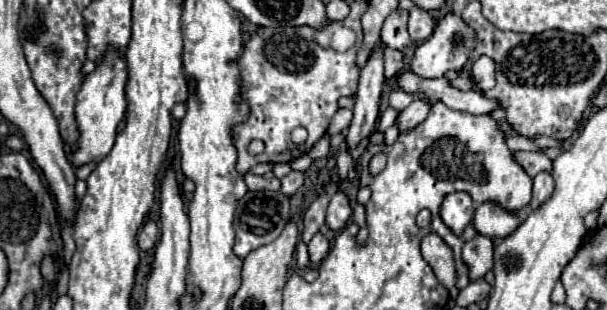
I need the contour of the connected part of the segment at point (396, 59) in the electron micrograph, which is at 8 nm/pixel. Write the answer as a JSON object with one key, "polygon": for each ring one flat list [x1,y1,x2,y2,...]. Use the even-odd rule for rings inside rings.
{"polygon":[[384,46,384,56,386,56,386,78,394,78,404,68,404,54]]}

